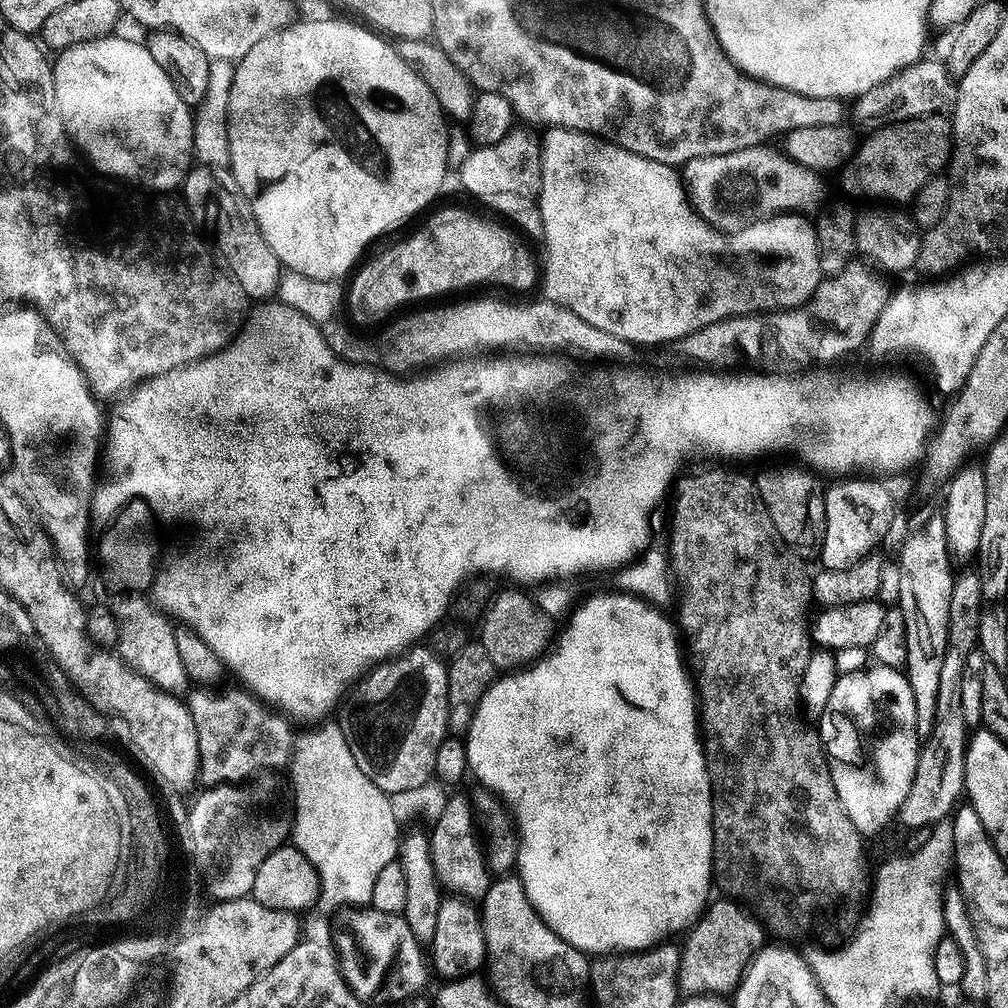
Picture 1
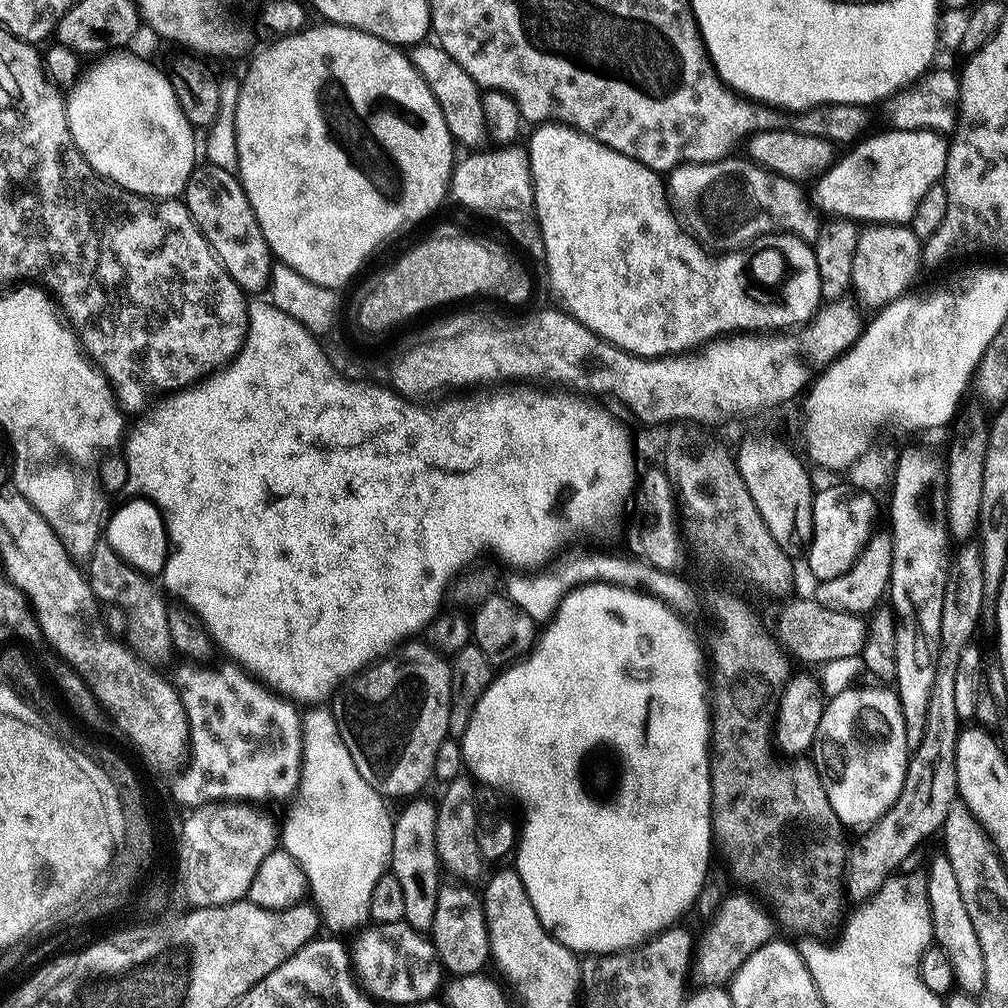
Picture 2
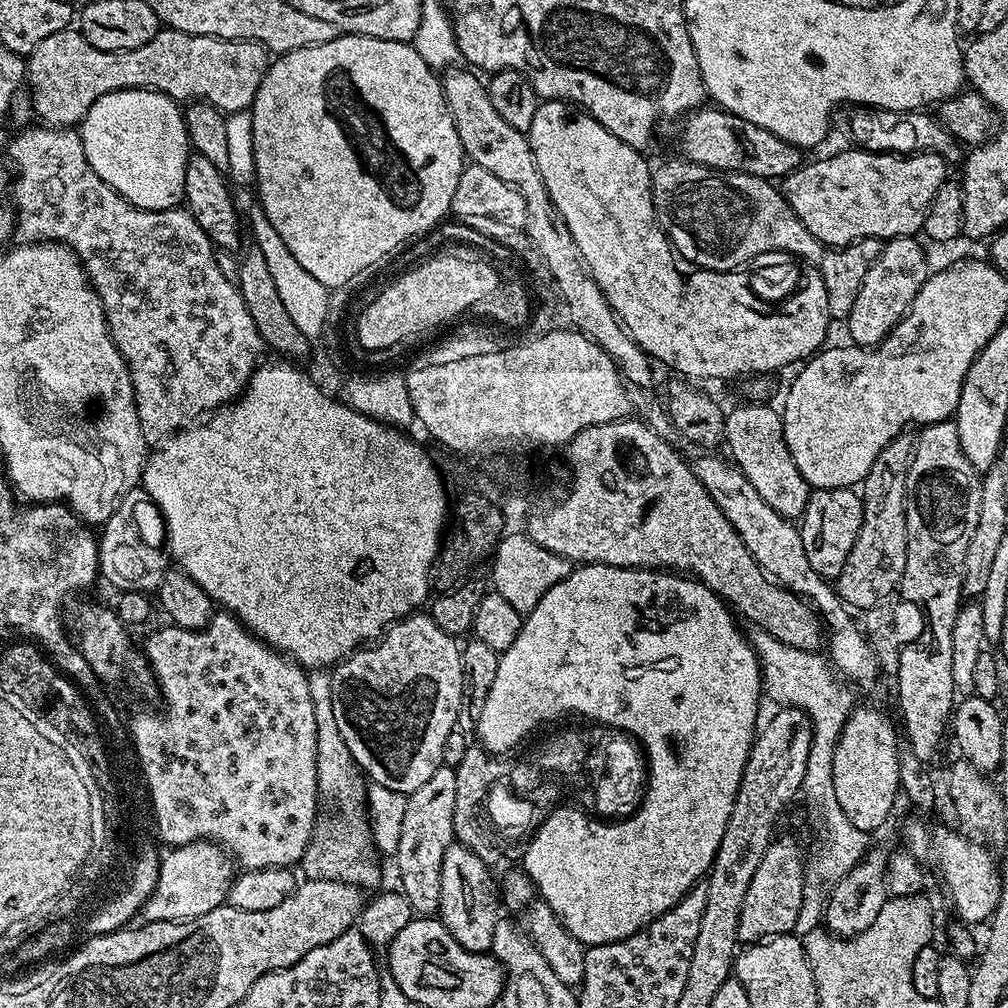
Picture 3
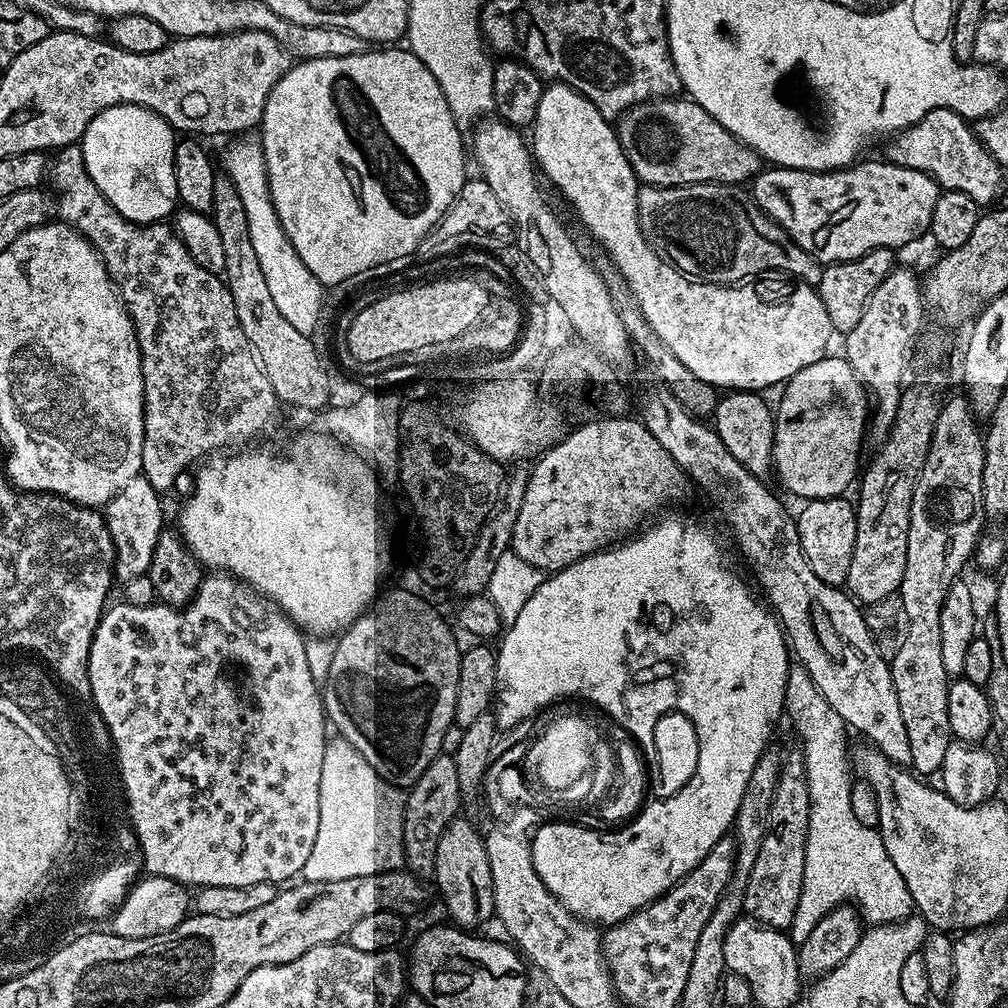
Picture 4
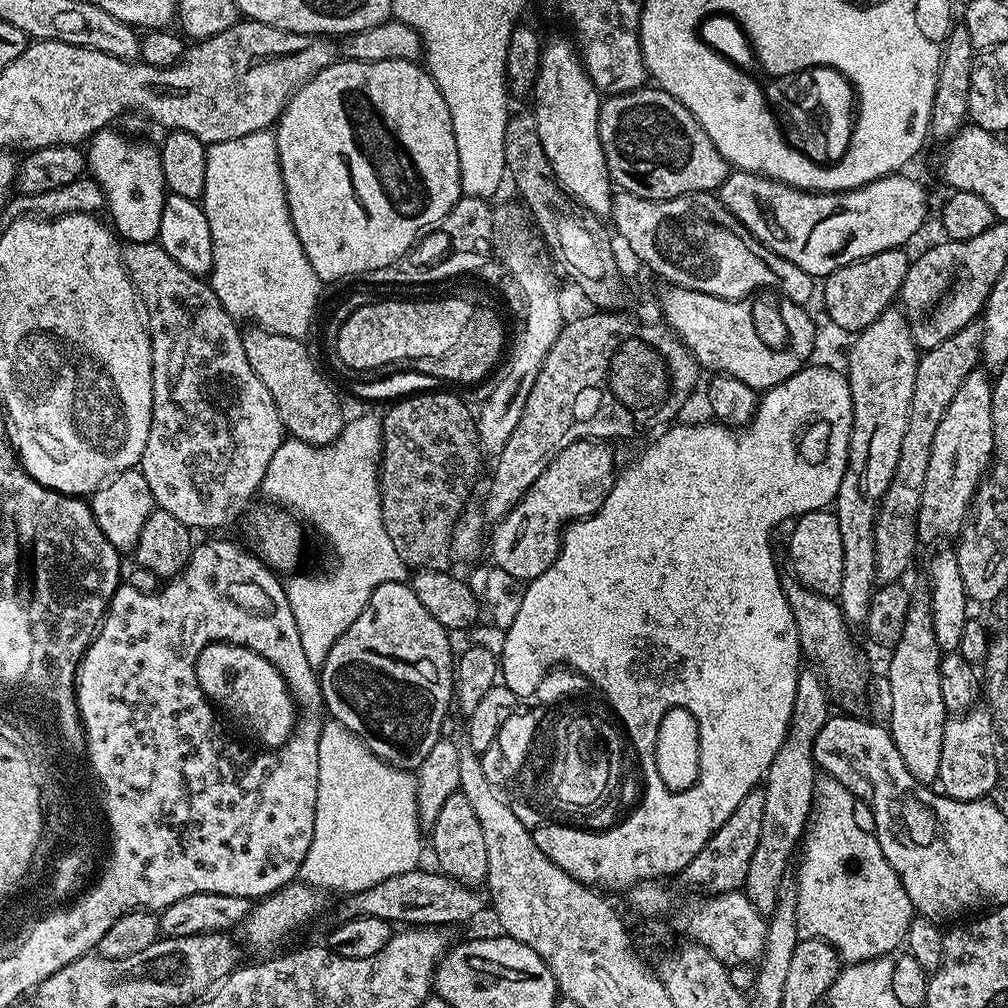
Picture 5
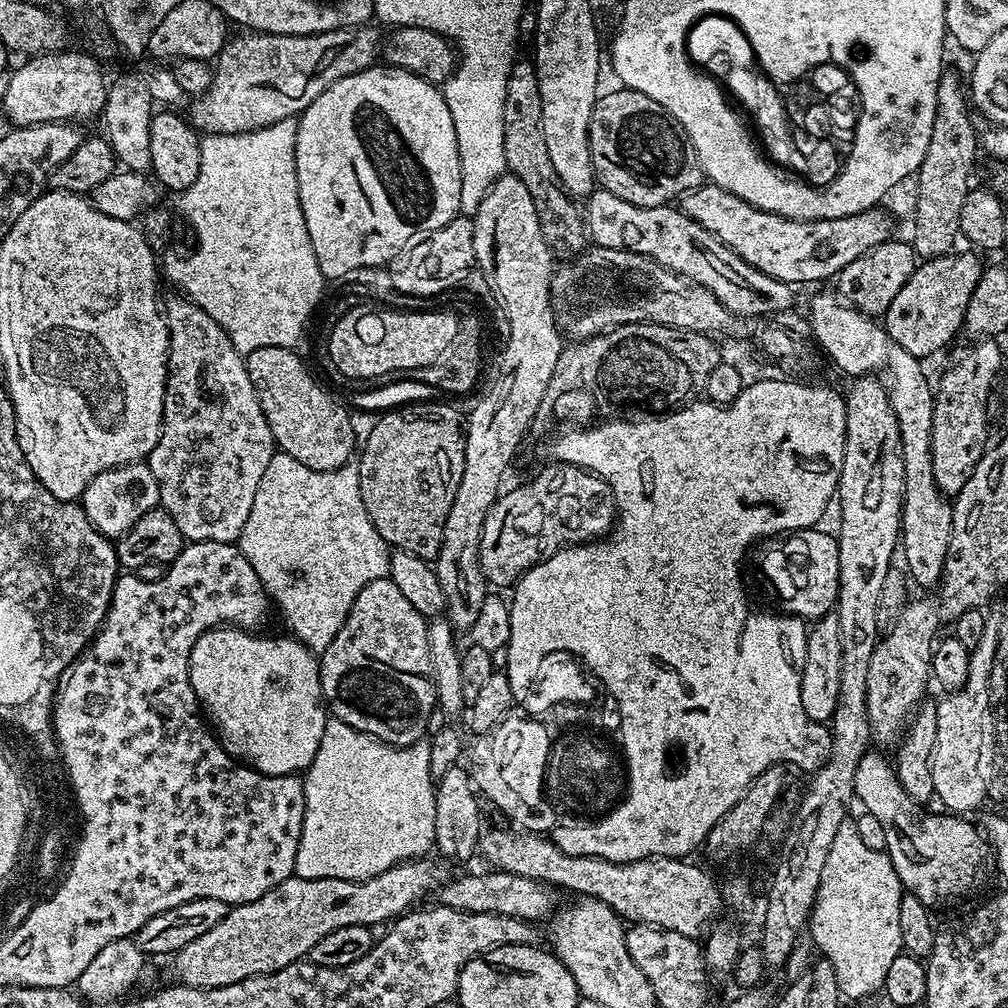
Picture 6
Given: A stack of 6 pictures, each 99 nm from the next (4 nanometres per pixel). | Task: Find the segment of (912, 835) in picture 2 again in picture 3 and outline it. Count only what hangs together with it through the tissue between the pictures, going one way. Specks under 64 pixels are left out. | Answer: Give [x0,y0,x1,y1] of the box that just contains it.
[823,847,890,938]

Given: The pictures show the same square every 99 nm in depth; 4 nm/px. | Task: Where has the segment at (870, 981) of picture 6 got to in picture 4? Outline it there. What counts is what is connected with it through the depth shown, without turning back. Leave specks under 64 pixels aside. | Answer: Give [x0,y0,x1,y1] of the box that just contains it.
[784,666,914,946]

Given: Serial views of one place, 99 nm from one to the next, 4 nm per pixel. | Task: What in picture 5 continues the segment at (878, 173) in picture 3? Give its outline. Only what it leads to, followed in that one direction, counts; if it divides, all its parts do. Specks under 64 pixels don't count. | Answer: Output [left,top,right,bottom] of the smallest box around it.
[718,170,930,278]

